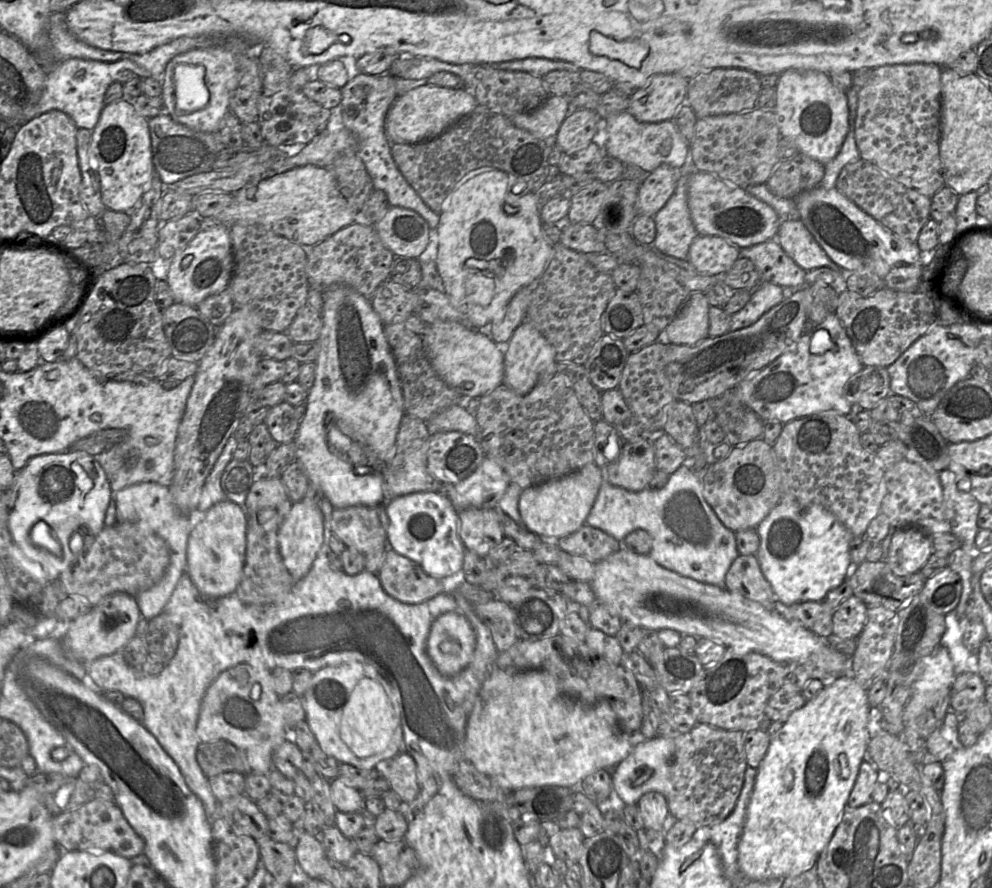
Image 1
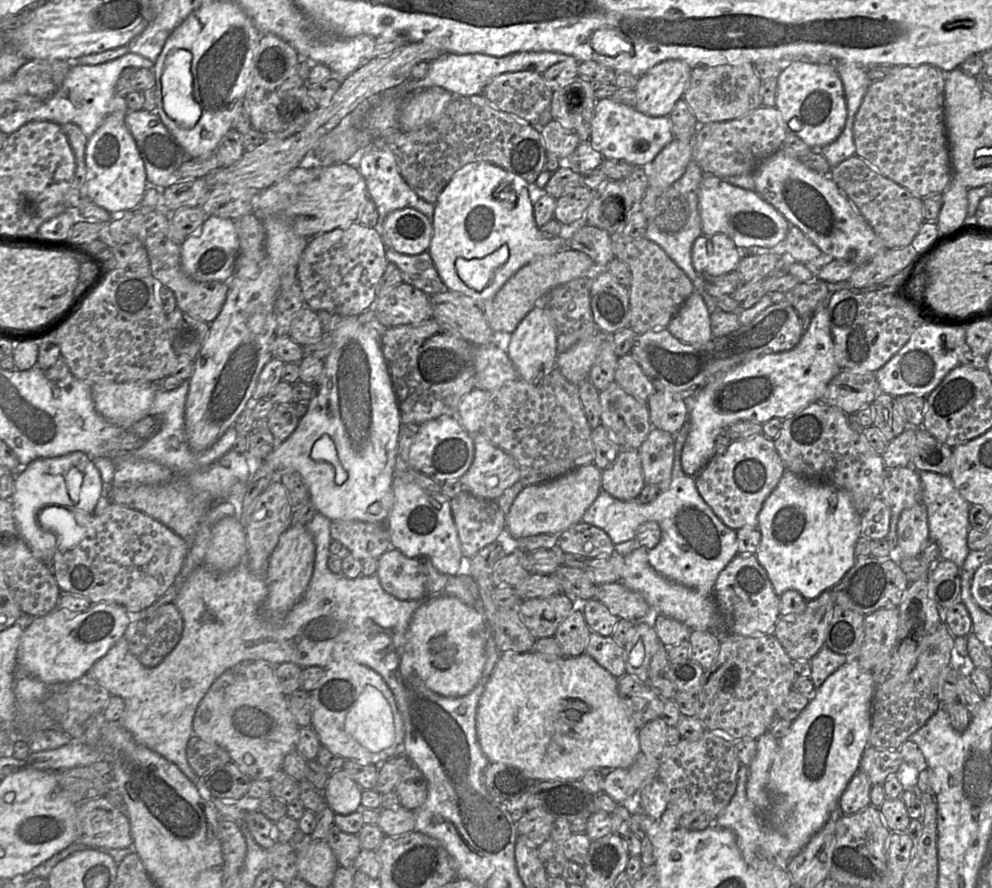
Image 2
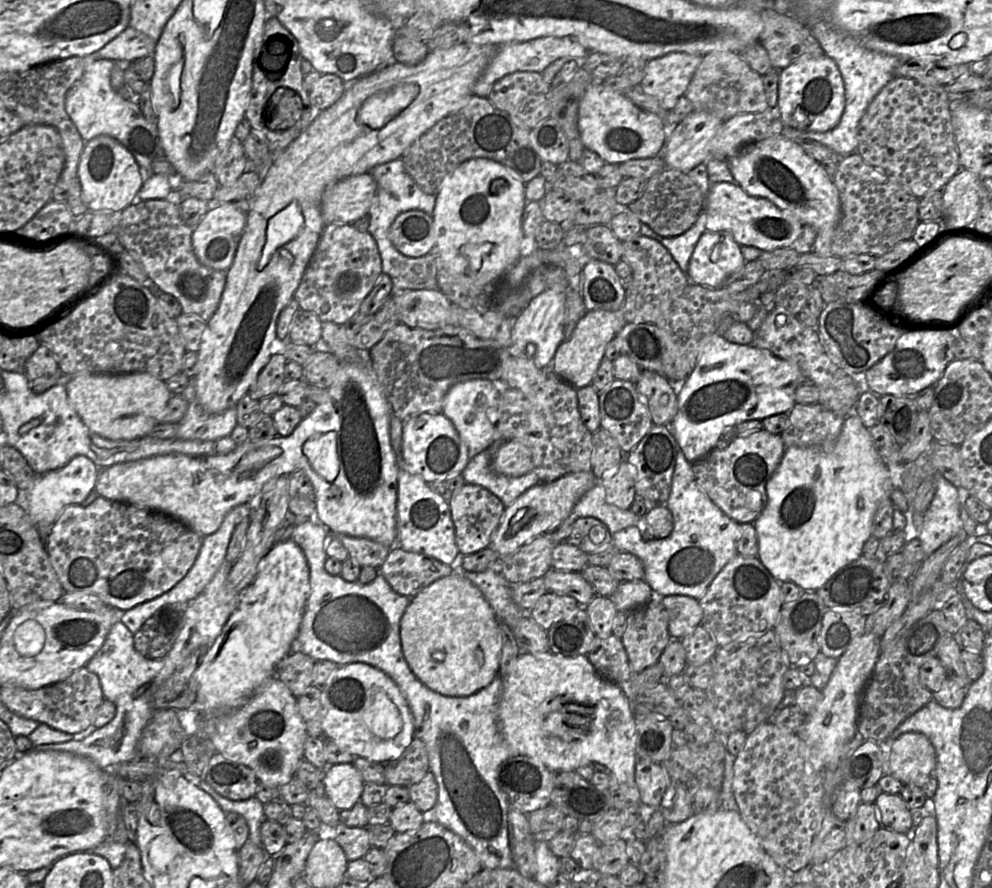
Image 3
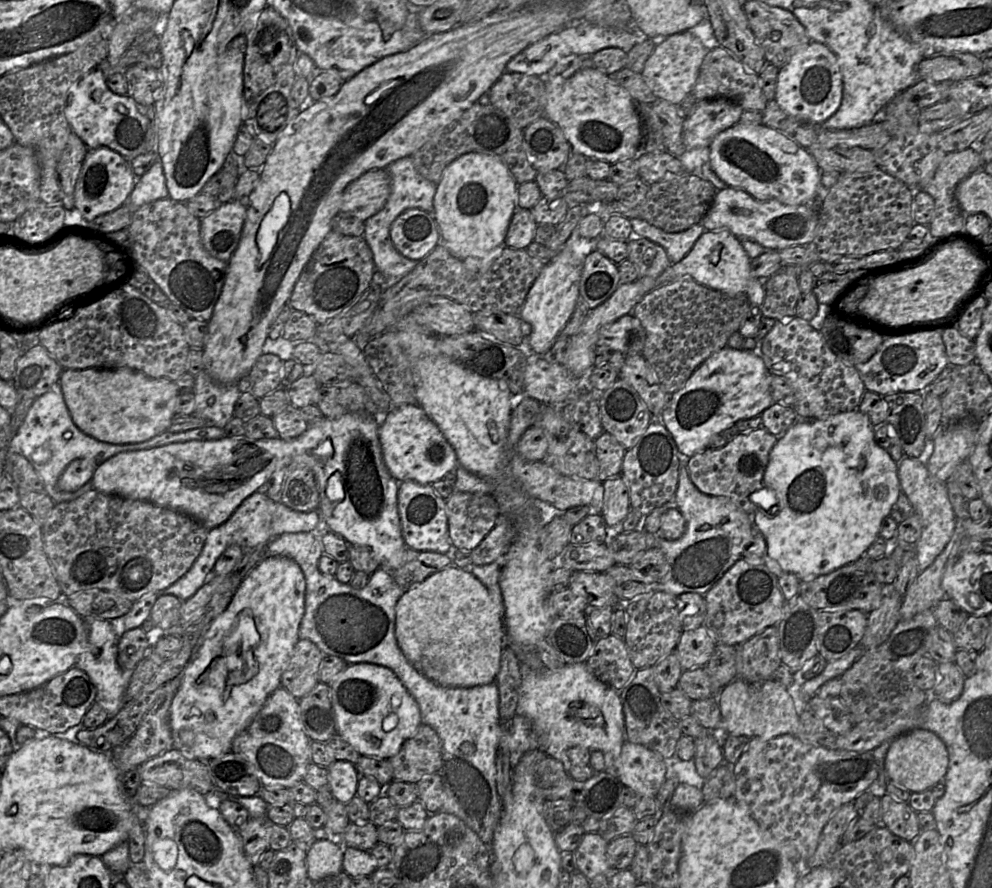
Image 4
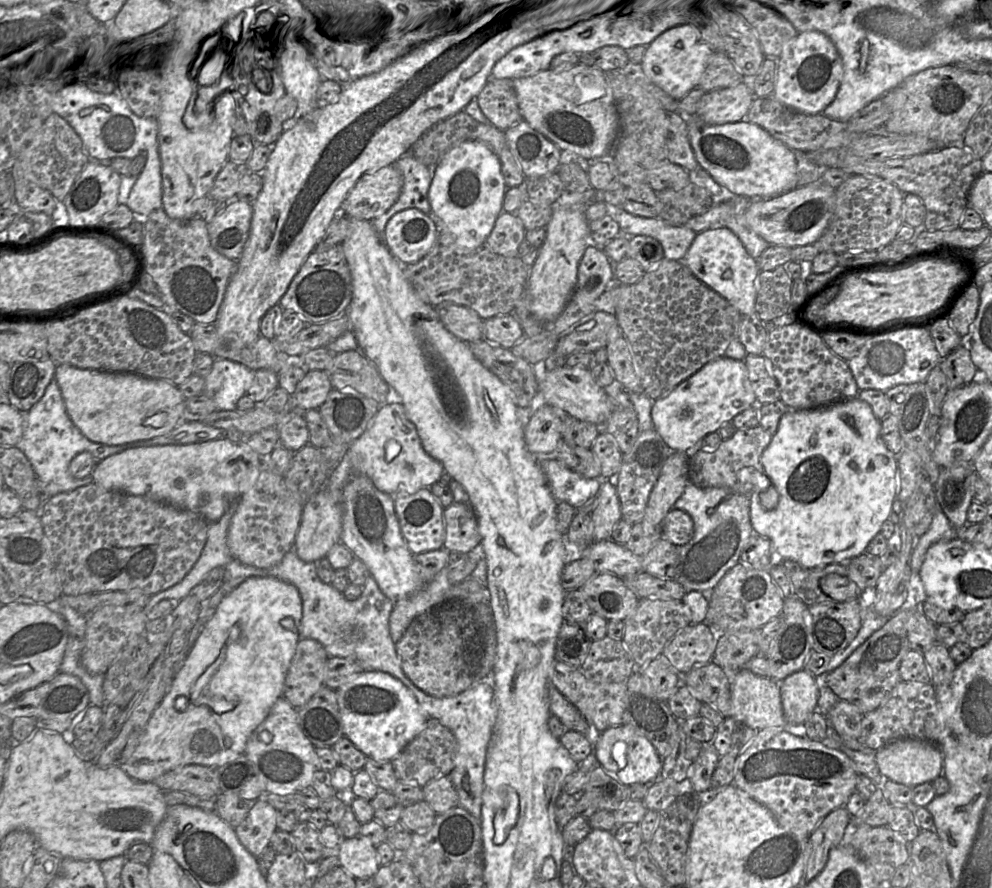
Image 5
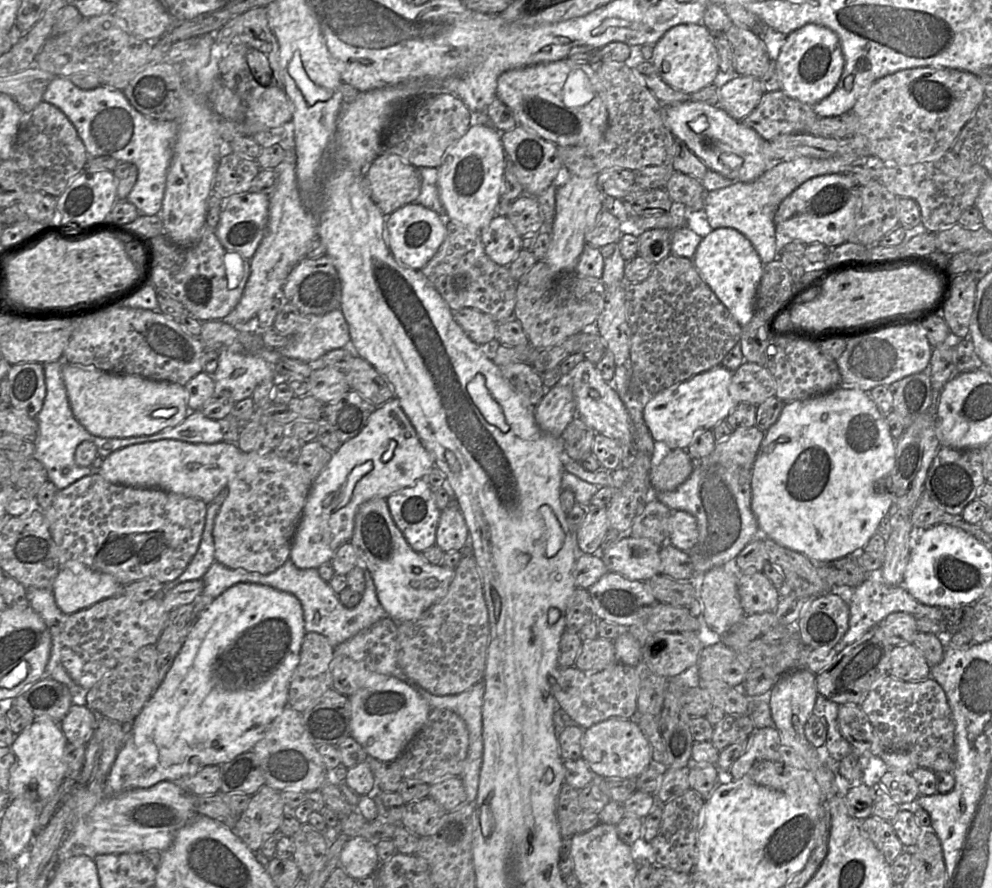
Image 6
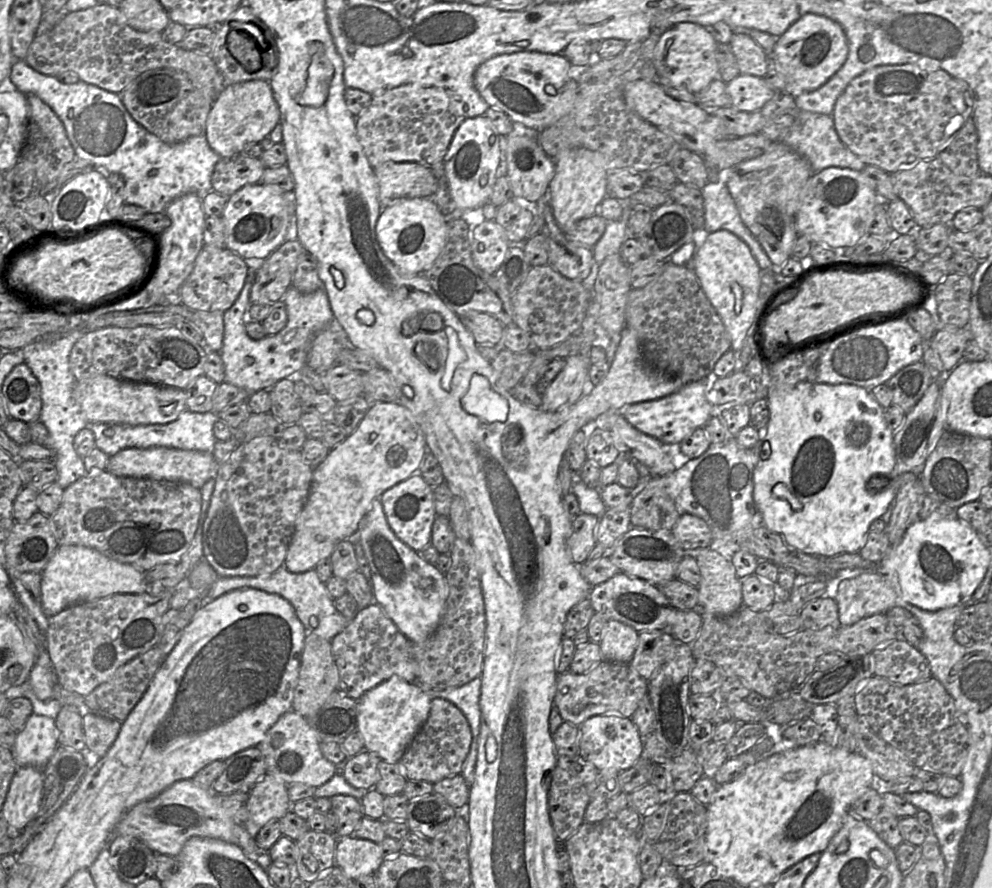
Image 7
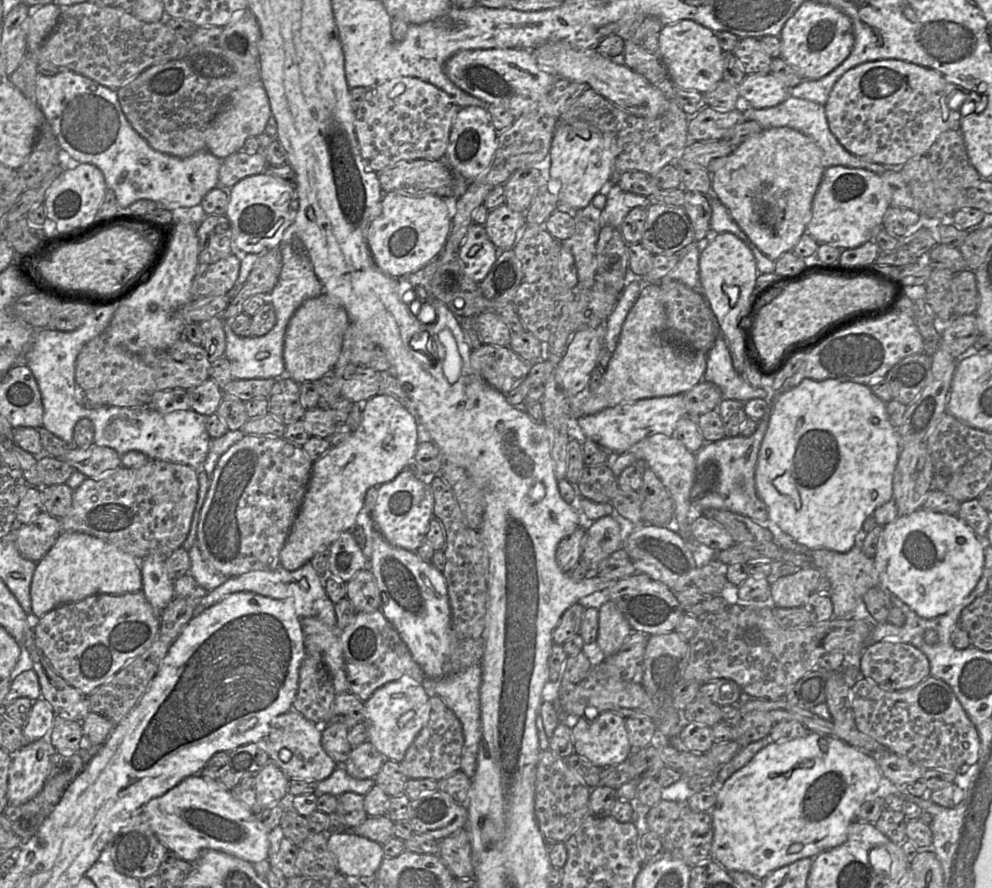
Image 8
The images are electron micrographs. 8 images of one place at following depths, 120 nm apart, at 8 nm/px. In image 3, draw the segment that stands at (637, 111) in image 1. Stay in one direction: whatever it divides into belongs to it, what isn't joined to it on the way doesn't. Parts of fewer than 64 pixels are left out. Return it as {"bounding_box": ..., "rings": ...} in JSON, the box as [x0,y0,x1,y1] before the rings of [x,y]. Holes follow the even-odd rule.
{"bounding_box":[640,52,702,111],"rings":[[[671,52],[648,61],[645,76],[640,83],[641,89],[645,94],[654,97],[663,109],[671,111],[678,99],[685,95],[702,57],[685,52]]]}

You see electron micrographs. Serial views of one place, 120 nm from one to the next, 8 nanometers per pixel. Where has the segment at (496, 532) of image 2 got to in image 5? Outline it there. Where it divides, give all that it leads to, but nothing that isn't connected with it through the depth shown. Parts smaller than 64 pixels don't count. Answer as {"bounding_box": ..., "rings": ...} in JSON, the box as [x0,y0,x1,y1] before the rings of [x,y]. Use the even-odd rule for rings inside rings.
{"bounding_box":[442,502,481,552],"rings":[[[452,502],[444,508],[445,539],[442,549],[470,552],[481,542],[478,521],[470,503]]]}

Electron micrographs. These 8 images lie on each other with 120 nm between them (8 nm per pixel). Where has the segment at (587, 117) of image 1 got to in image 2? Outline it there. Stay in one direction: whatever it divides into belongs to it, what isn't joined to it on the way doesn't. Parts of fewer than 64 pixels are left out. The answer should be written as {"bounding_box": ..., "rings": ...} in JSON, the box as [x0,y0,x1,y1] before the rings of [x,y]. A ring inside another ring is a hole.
{"bounding_box":[540,120,581,159],"rings":[[[554,120],[540,128],[540,134],[546,152],[555,154],[558,159],[568,158],[581,143],[574,131]]]}

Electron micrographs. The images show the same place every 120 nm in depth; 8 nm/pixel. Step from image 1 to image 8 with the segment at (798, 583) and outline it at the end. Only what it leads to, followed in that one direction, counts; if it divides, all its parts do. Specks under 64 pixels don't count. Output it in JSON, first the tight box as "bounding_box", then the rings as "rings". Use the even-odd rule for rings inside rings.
{"bounding_box":[756,379,900,553],"rings":[[[804,379],[798,386],[776,393],[771,404],[769,424],[762,441],[756,464],[756,490],[768,509],[769,520],[797,543],[809,549],[827,549],[840,553],[850,551],[856,545],[856,535],[862,530],[864,520],[875,509],[893,499],[893,475],[900,453],[898,429],[895,428],[886,411],[886,403],[875,396],[870,387],[855,382],[842,382],[836,379]]]}

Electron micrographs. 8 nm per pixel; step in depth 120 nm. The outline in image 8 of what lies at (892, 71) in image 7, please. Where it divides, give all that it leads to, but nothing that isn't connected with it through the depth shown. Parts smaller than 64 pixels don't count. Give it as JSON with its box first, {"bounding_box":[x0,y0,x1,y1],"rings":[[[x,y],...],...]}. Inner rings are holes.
{"bounding_box":[824,59,961,165],"rings":[[[882,59],[862,63],[845,72],[834,85],[829,98],[824,105],[824,109],[830,131],[848,152],[864,160],[875,162],[878,164],[904,165],[912,158],[921,155],[927,155],[934,142],[943,132],[947,130],[959,131],[961,114],[957,110],[951,110],[948,107],[948,100],[951,96],[951,93],[959,91],[957,90],[957,87],[958,86],[954,84],[948,83],[945,78],[936,70],[919,66],[903,60]]]}

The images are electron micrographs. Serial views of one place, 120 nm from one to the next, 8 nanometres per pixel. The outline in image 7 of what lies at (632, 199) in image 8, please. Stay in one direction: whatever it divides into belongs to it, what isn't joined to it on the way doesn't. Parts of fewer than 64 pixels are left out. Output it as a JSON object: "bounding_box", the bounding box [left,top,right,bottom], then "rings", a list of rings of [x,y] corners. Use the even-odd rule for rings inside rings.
{"bounding_box":[592,198,633,267],"rings":[[[629,198],[618,200],[623,209],[621,217],[618,220],[607,221],[605,232],[592,247],[594,260],[598,267],[607,256],[620,253],[621,245],[626,240],[628,220],[633,206]]]}

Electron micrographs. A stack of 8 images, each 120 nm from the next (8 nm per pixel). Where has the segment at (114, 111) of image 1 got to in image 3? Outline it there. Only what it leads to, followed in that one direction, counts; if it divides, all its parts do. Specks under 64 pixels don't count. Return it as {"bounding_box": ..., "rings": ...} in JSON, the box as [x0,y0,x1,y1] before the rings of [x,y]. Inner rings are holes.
{"bounding_box":[77,135,143,212],"rings":[[[99,135],[86,142],[77,177],[81,184],[81,199],[91,212],[123,211],[132,204],[143,185],[140,166],[132,153],[118,140],[107,135]]]}

